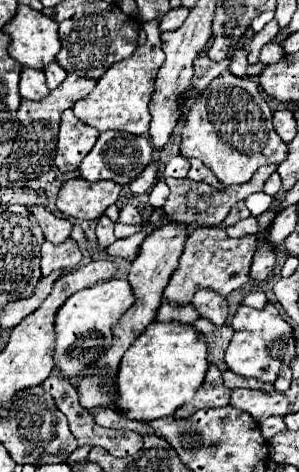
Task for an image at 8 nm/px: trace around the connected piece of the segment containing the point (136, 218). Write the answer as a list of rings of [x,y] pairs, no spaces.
[[[127,203],[127,205],[121,207],[121,211],[119,211],[119,221],[121,221],[121,223],[129,223],[129,225],[141,225],[141,223],[143,223],[137,207],[131,205],[131,203]]]

